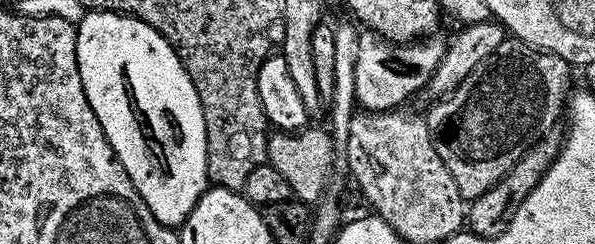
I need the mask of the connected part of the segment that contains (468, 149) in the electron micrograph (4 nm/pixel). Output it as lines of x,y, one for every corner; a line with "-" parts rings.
509,38
503,46
499,46
499,50
495,50
495,54
483,58
483,62
479,62
479,66
475,66
475,70
471,70
457,88
434,103
437,105
427,115
427,123
435,154
443,158
443,166
447,166
451,178
455,178
455,186
459,186
463,199
472,202
479,198
479,194
491,190
491,186
495,186
499,178
503,178
503,174
507,174
519,158
523,158
531,145
543,138
543,134
558,127
557,119
560,116
562,119
571,95
569,72
571,66
563,58

